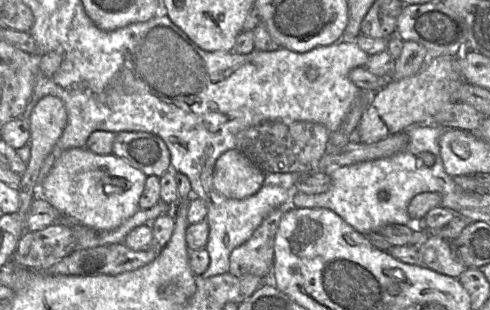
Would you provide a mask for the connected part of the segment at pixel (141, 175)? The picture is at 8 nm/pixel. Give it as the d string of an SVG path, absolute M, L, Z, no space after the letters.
M86 147L70 148L61 154L43 180L40 195L54 206L62 216L72 216L80 224L98 231L109 231L119 227L140 209L139 200L147 177L144 172L114 154L96 154Z

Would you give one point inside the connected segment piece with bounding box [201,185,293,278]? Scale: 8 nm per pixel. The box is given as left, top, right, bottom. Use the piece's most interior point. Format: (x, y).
(232, 222)

